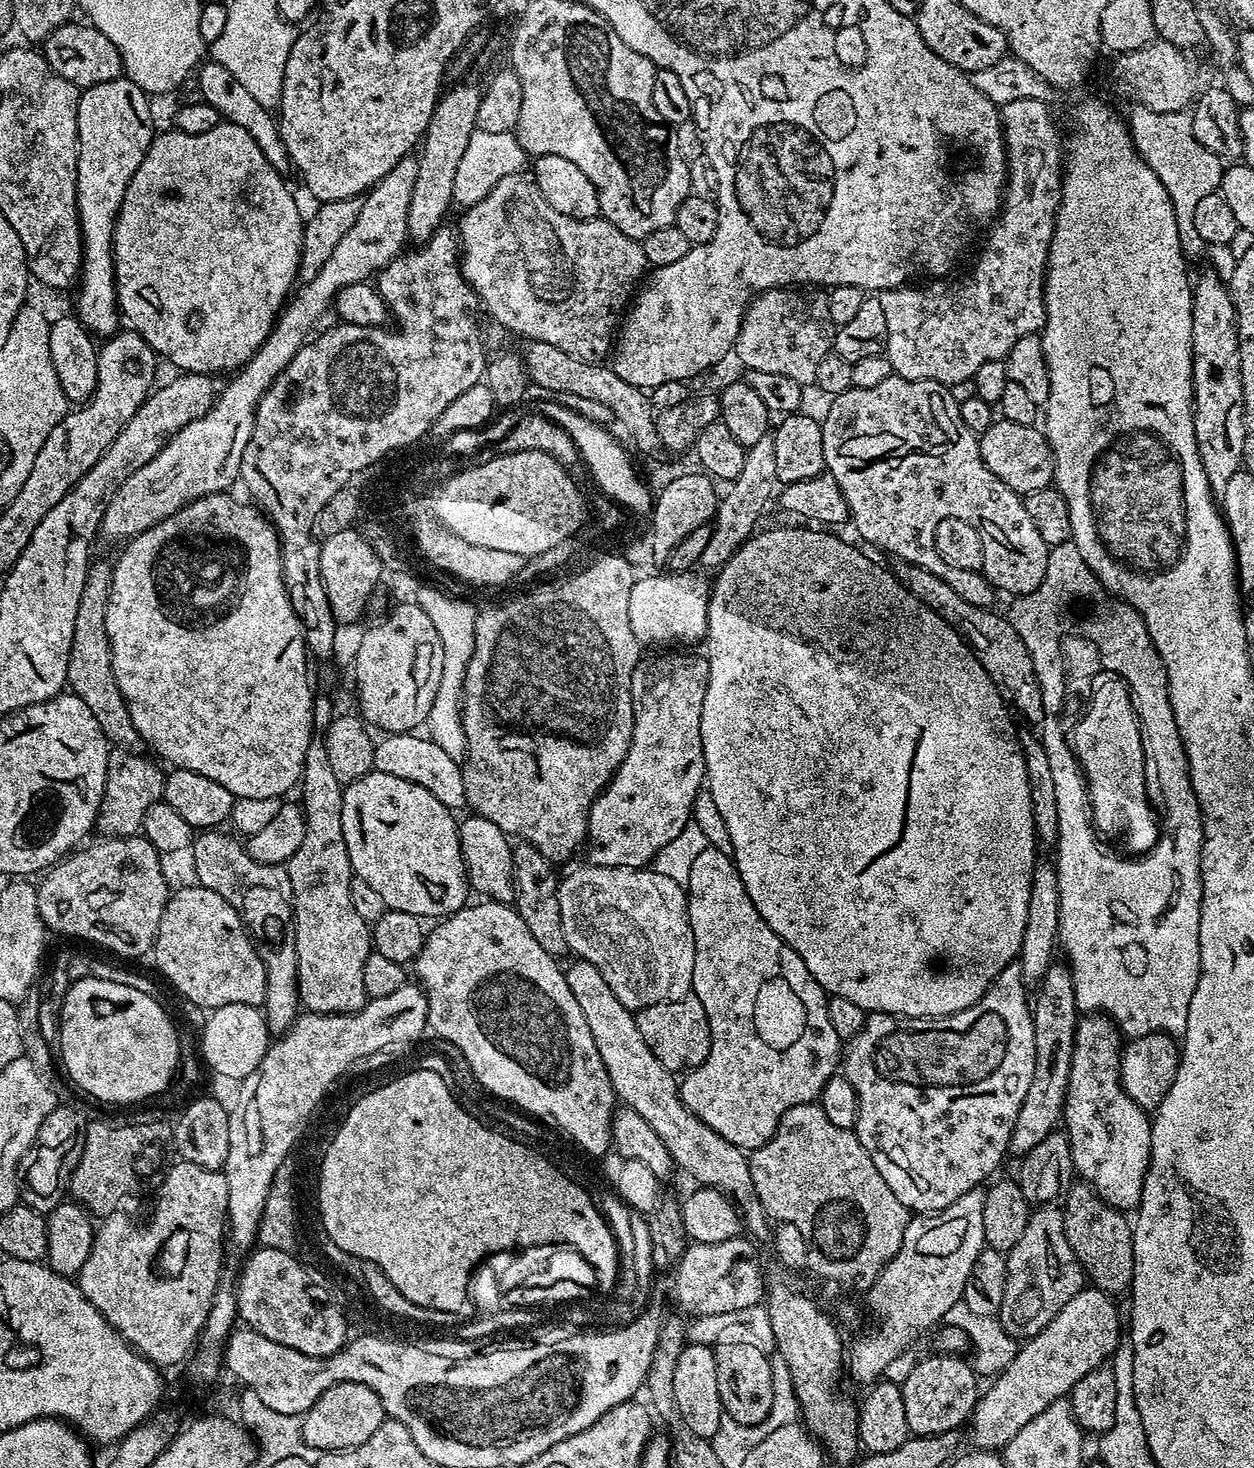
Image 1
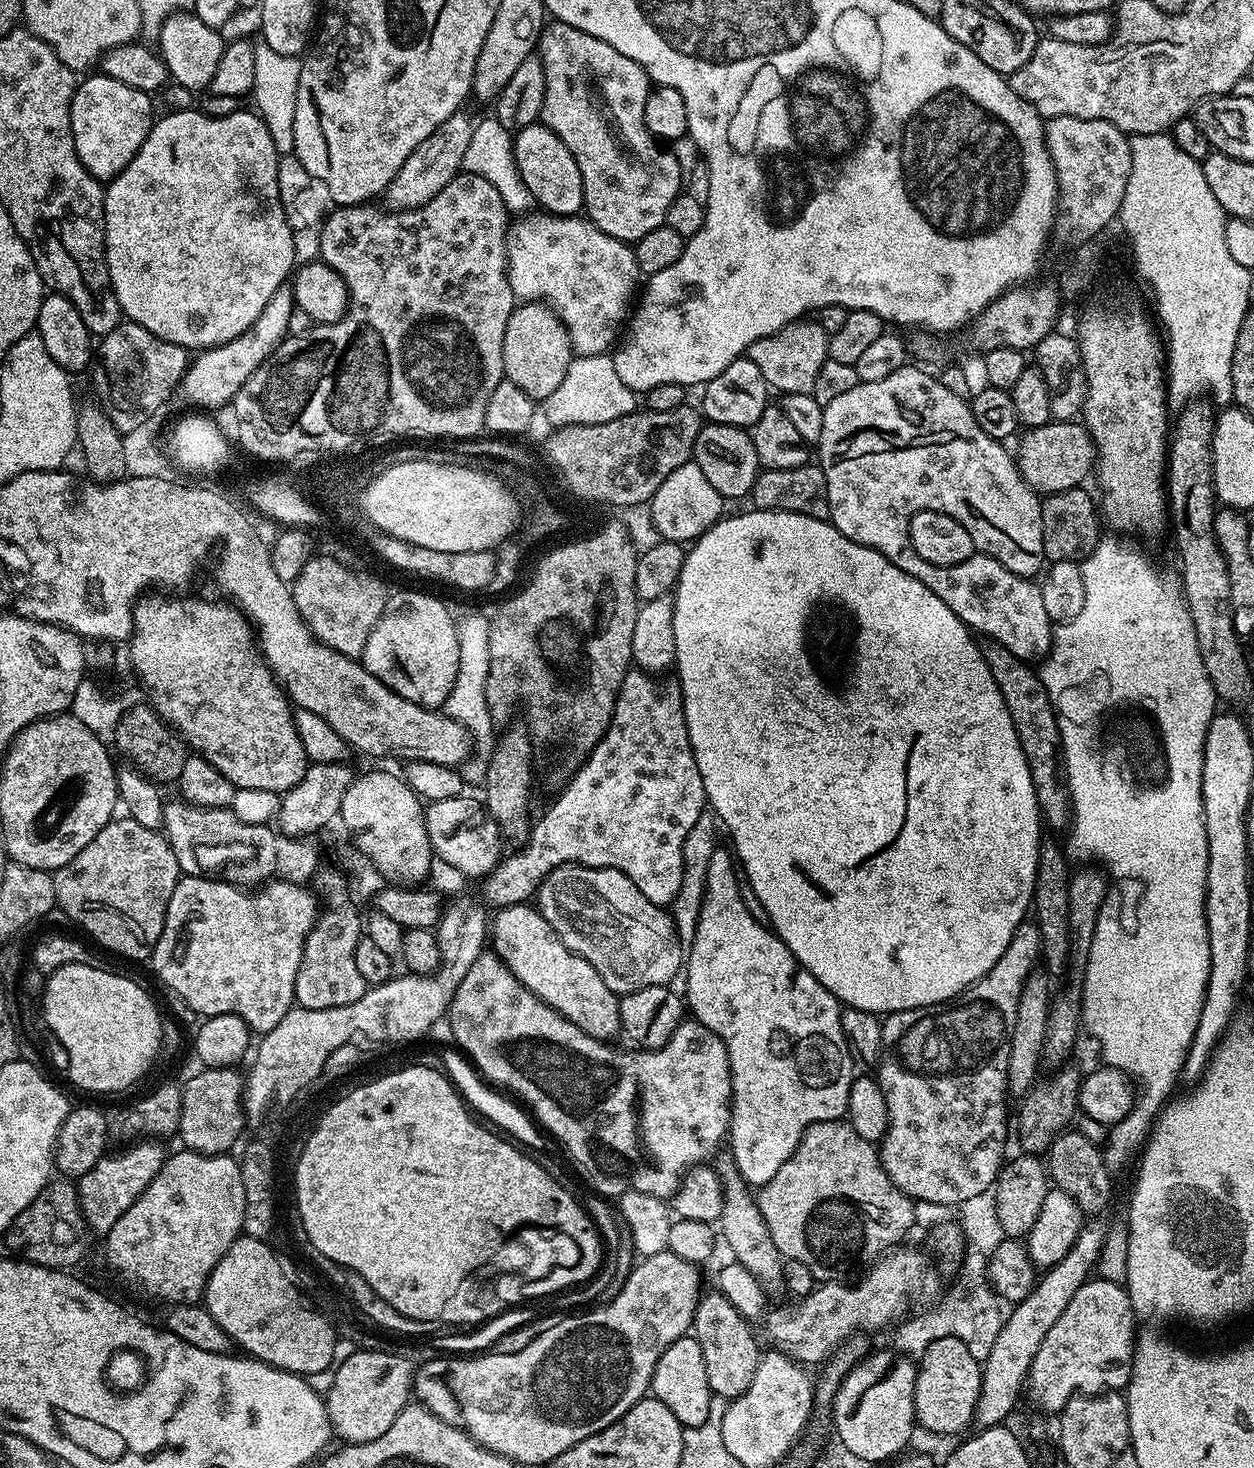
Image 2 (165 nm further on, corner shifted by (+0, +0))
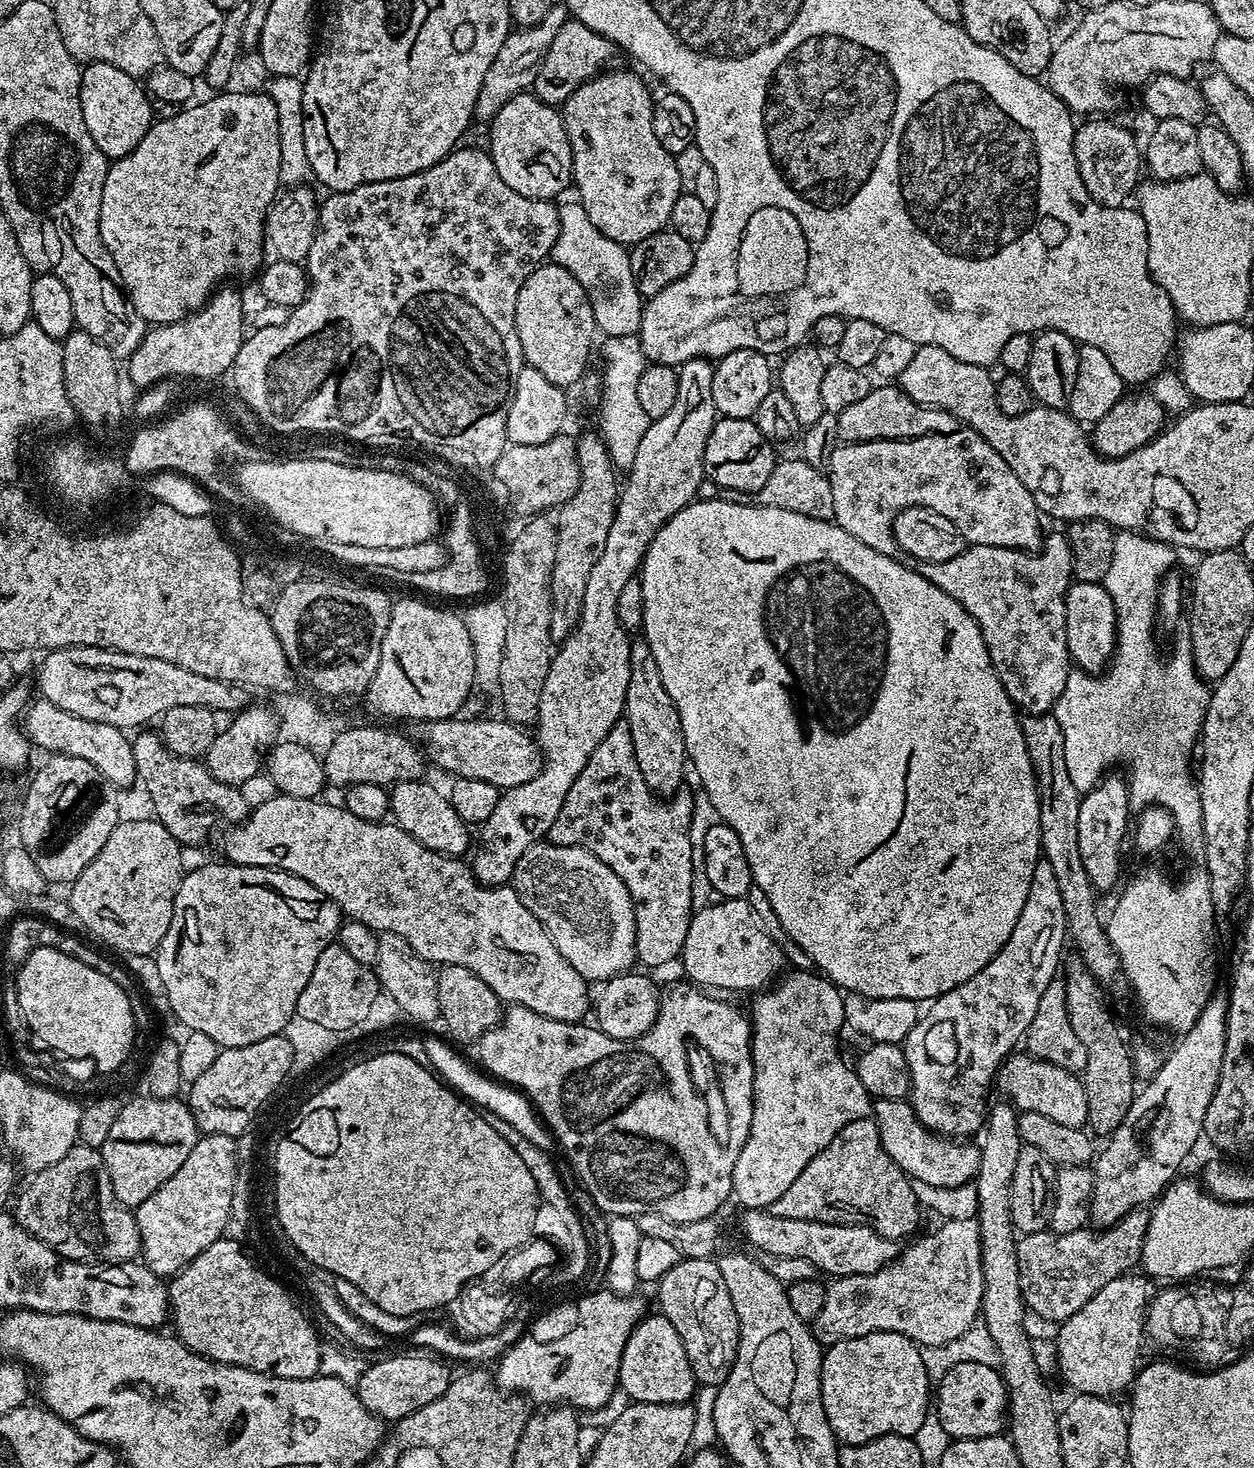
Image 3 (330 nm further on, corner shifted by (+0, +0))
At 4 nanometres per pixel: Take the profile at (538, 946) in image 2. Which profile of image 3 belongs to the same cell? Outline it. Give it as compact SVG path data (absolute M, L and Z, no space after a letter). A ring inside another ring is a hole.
M278 794L270 802L251 809L248 820L241 819L237 828L224 836L223 859L229 864L262 866L289 872L322 890L347 919L366 922L374 931L398 934L412 949L433 966L453 964L466 966L482 978L501 1001L521 1004L534 1014L571 1024L583 1021L590 1012L589 981L558 954L550 934L526 910L522 898L510 886L480 883L463 859L443 856L418 842L394 822L363 820L336 804L323 804L323 799L303 800Z

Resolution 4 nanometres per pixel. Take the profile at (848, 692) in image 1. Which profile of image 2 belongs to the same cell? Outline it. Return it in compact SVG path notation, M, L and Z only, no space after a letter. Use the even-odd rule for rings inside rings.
M747 511L740 512L737 516L725 515L695 540L687 549L680 579L677 580L674 589L674 646L676 647L674 672L680 675L678 683L680 694L684 698L684 717L690 734L690 746L694 750L694 762L698 762L698 774L702 774L702 786L707 803L718 817L719 823L723 827L724 824L728 827L728 832L732 835L731 847L742 869L743 879L747 887L748 884L752 887L757 902L764 907L769 920L767 923L772 931L788 947L790 954L794 954L800 967L814 974L814 978L822 982L822 986L826 986L826 990L830 990L830 994L834 994L841 1005L877 1014L947 1005L955 1001L974 982L982 979L992 969L994 962L998 962L998 958L1006 954L1014 938L1014 930L1018 930L1018 926L1025 923L1027 916L1024 915L1027 912L1029 915L1036 895L1042 817L1034 782L1030 778L1030 766L1026 762L1026 754L1014 730L1010 710L1006 710L1004 699L998 690L998 682L994 682L994 674L990 674L990 666L986 666L981 645L979 643L976 645L972 641L973 633L956 617L954 610L950 610L950 606L946 606L946 602L942 602L942 598L934 594L934 590L926 590L926 586L922 586L918 578L910 578L910 574L906 574L904 568L890 562L890 558L878 554L878 550L855 544L850 538L843 536L828 520L815 520L809 516L789 512Z

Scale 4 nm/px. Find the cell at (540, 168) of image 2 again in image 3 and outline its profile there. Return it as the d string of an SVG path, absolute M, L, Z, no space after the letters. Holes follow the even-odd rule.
M531 91L518 94L498 110L490 122L492 137L487 147L494 170L510 190L518 190L531 200L555 201L573 183L572 151L566 138L563 115L553 105L542 102Z

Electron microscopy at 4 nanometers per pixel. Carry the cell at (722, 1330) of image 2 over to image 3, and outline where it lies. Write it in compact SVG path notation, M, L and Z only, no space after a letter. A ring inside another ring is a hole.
M682 1258L671 1270L666 1270L658 1288L659 1311L668 1319L670 1326L678 1330L678 1338L682 1338L682 1346L686 1346L686 1358L696 1376L697 1385L724 1384L736 1361L740 1323L730 1290L726 1290L726 1282L722 1282L719 1263L715 1259Z

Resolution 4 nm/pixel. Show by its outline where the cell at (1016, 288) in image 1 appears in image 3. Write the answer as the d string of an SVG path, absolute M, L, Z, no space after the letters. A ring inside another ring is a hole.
M1088 118L1076 129L1074 138L1074 158L1078 162L1078 170L1082 174L1082 182L1086 182L1086 190L1100 204L1118 208L1129 203L1128 195L1137 191L1141 183L1142 148L1136 140L1120 124L1111 124L1108 118Z

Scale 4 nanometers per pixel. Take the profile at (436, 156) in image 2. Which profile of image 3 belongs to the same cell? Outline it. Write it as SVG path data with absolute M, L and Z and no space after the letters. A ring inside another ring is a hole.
M558 2L548 11L546 18L542 18L542 22L529 28L519 27L517 30L509 31L506 42L502 42L502 47L494 57L494 62L490 62L490 70L486 70L486 78L482 78L482 90L478 90L476 103L477 121L491 122L498 114L498 110L502 110L506 102L510 102L510 98L531 89L533 82L538 78L542 58L546 58L546 50L550 50L550 42L554 42L558 30L562 30L562 26L569 18L568 9L563 3Z

